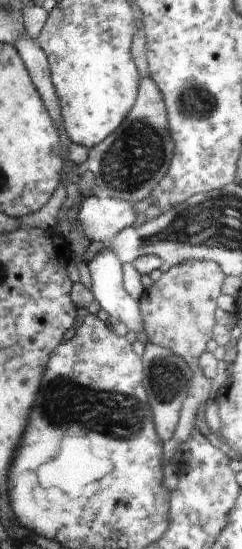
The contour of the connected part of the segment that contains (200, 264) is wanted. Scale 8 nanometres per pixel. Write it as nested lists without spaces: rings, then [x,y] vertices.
[[[210,260],[185,261],[183,264],[172,266],[163,273],[154,285],[145,289],[138,301],[141,321],[149,342],[171,349],[176,355],[183,357],[192,368],[193,379],[189,384],[186,399],[180,410],[180,419],[173,433],[176,445],[189,439],[191,430],[195,427],[198,408],[213,395],[211,380],[203,374],[199,367],[199,357],[206,351],[206,343],[212,339],[216,299],[222,293],[224,274],[223,268],[216,262]]]

